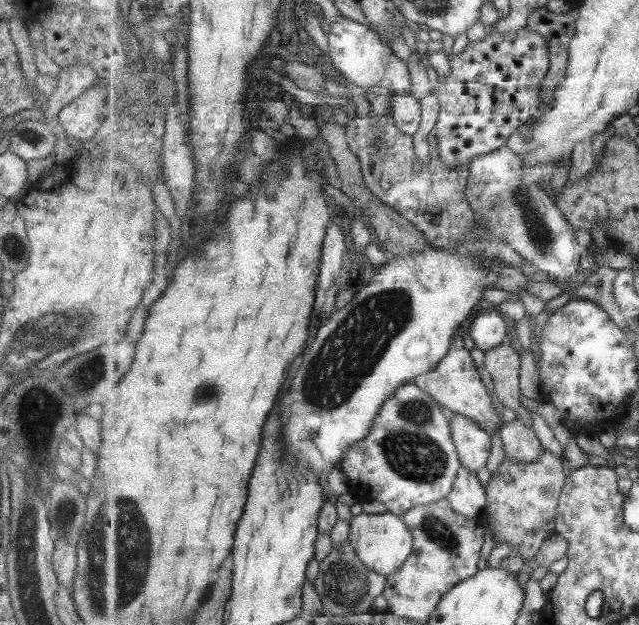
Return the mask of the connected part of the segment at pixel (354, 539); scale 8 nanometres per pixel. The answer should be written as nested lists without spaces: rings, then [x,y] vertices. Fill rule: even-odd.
[[[388,510],[381,514],[361,512],[350,521],[350,544],[354,546],[356,554],[370,570],[390,578],[404,566],[406,560],[409,560],[409,557],[413,554],[413,533],[406,525],[404,516],[391,513]]]

